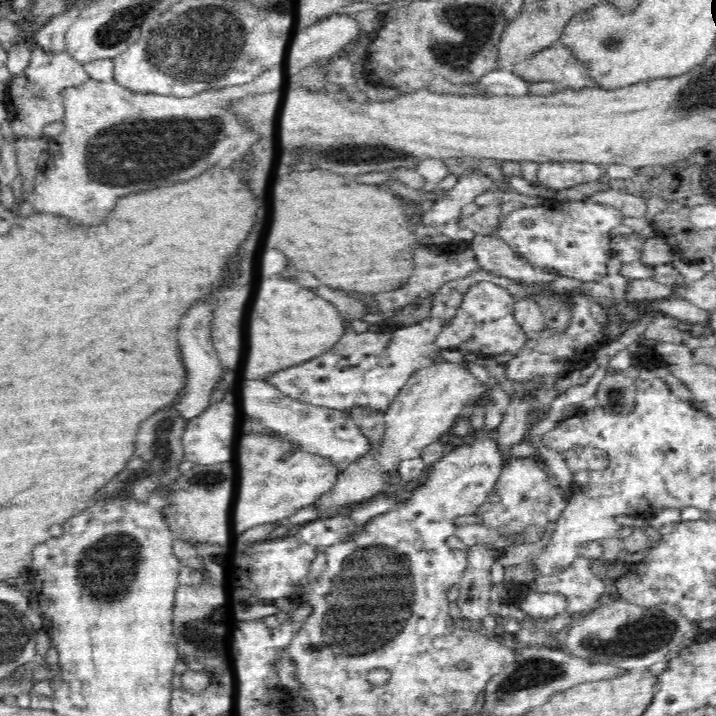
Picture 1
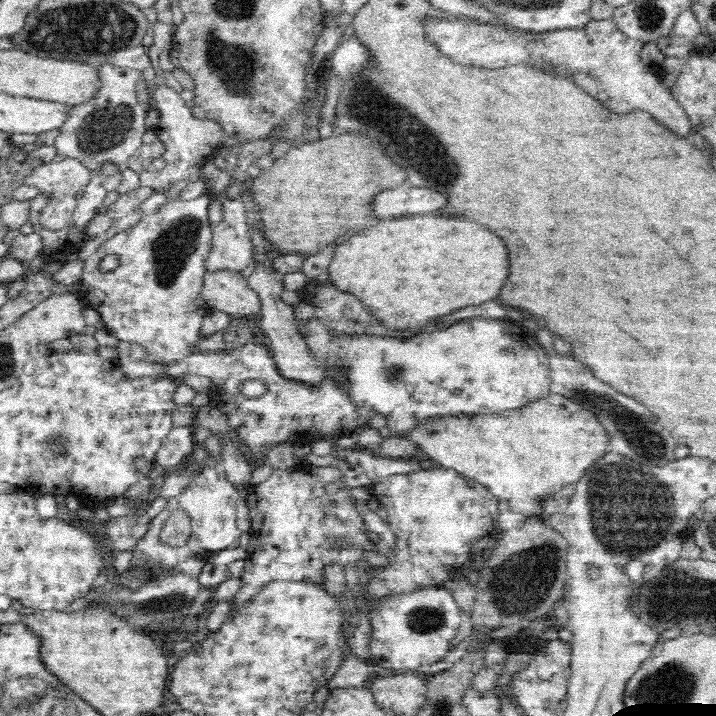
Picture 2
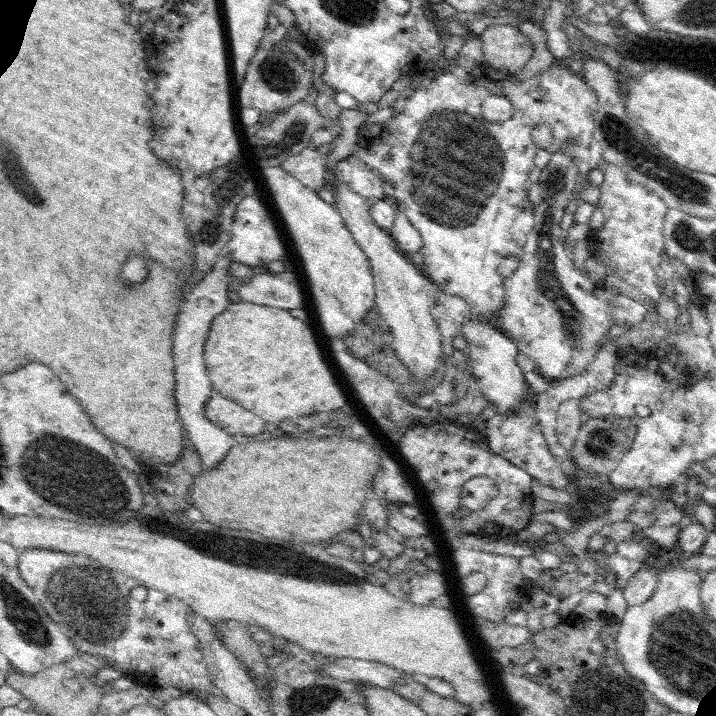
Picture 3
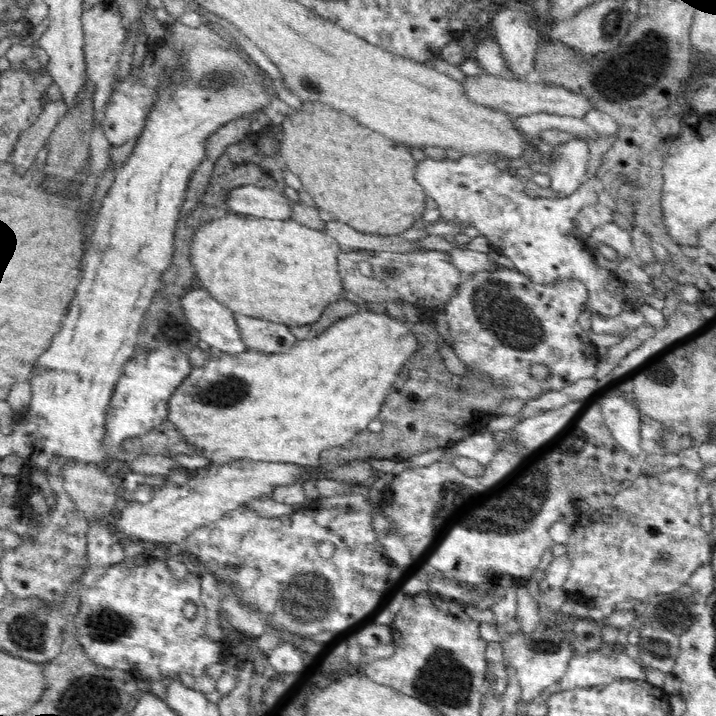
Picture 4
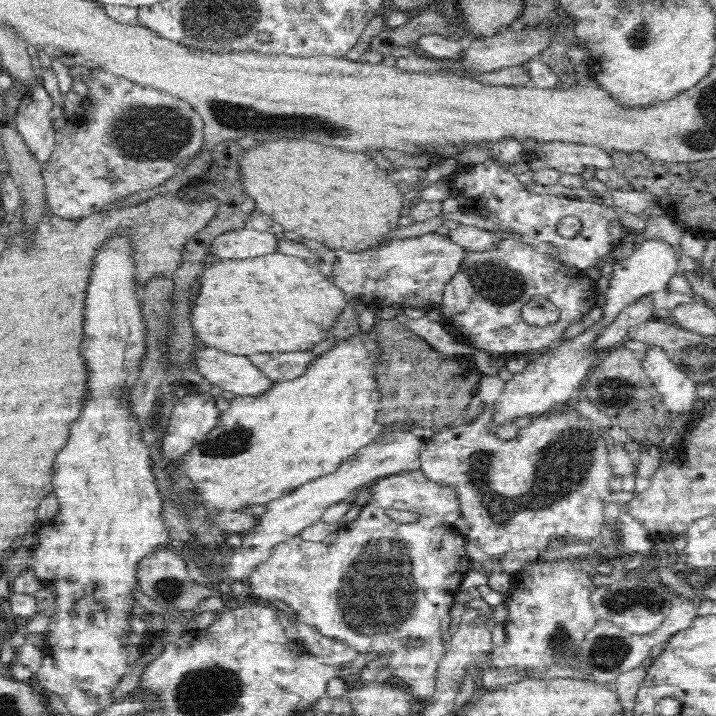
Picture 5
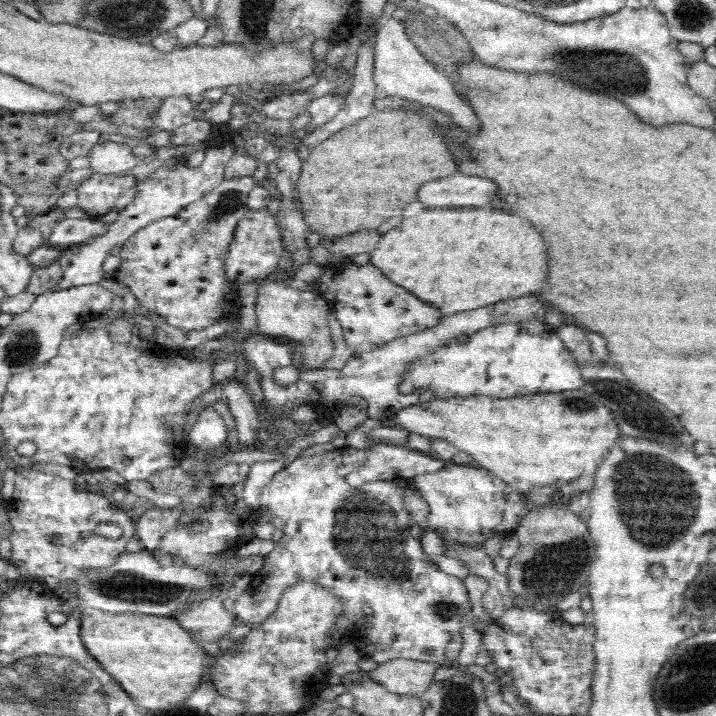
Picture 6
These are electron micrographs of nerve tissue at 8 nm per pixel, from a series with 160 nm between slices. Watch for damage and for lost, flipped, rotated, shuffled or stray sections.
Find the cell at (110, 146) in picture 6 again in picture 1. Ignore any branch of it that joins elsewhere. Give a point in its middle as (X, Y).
(577, 243)

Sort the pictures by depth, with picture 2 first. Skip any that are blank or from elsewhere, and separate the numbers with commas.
2, 6, 1, 3, 5, 4

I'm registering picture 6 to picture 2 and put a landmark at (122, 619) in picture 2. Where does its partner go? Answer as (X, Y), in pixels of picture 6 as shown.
(147, 602)

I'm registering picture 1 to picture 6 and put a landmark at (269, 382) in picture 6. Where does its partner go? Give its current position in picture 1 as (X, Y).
(465, 443)

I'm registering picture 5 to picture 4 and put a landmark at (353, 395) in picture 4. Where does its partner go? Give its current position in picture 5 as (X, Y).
(366, 397)

